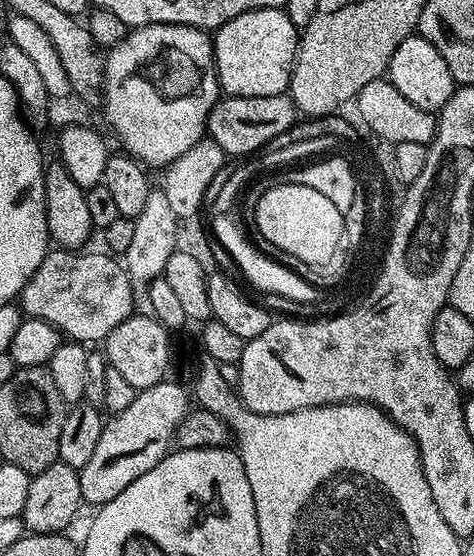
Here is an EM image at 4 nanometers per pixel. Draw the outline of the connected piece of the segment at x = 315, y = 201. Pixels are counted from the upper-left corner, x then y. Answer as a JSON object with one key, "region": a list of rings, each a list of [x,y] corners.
{"region":[[[283,184],[263,191],[256,201],[252,221],[256,233],[262,234],[268,242],[277,242],[277,246],[291,248],[293,254],[307,256],[309,262],[332,254],[335,239],[341,235],[341,218],[337,215],[335,204],[331,204],[327,196],[315,192],[315,188]]]}

